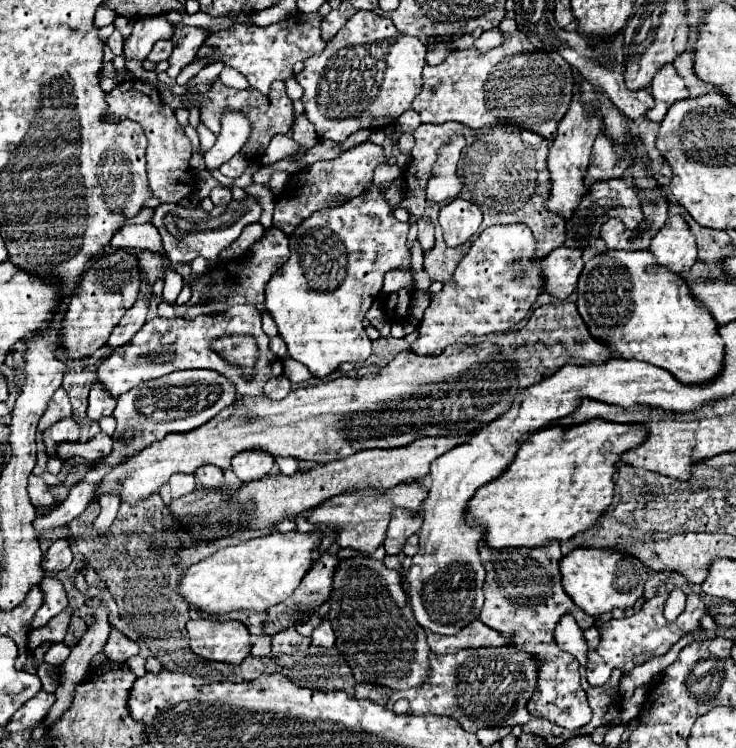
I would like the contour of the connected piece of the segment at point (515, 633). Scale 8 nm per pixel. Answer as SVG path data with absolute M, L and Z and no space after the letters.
M481 541L481 561L487 567L487 577L485 577L485 605L481 609L481 621L485 625L489 625L491 629L497 629L497 633L501 633L503 637L513 639L513 643L509 647L513 649L525 649L525 653L533 653L533 657L537 657L537 661L541 663L539 667L539 677L537 677L537 689L533 693L533 697L527 703L527 709L531 715L537 717L545 717L561 727L567 729L577 729L583 727L591 721L591 707L587 703L587 695L581 687L581 675L579 675L579 665L577 659L561 649L557 649L557 643L553 641L553 629L559 621L559 617L563 613L573 613L579 627L581 629L589 629L595 625L595 619L591 615L587 615L581 607L575 607L573 599L565 593L563 585L561 585L561 573L559 573L559 543L553 541L545 549L529 549L523 551L519 557L507 557L503 551L489 551L489 547Z

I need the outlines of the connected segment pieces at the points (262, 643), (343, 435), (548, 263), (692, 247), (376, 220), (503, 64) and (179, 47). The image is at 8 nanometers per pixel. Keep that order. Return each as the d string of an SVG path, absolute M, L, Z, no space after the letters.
M265 635L253 637L253 649L251 649L251 655L263 657L263 655L269 655L269 653L271 653L271 637L265 637Z
M565 301L541 305L533 311L527 325L521 330L479 336L477 345L456 343L447 347L441 355L417 355L413 351L401 351L387 367L379 371L379 375L373 375L371 379L339 377L335 381L319 383L315 387L293 389L285 399L279 401L269 399L265 395L241 397L233 407L221 411L217 417L213 417L199 429L193 429L189 433L169 433L165 439L155 441L141 453L125 457L125 461L117 463L105 475L105 481L97 485L93 501L99 501L99 495L103 493L113 493L119 495L123 503L137 505L157 493L161 485L169 483L169 477L173 473L195 473L195 469L199 469L201 465L229 469L231 459L237 453L251 449L265 451L273 457L295 457L313 463L327 463L339 457L343 459L347 455L353 455L361 449L403 447L425 435L463 435L479 431L481 425L501 417L511 407L513 399L521 389L551 377L563 365L605 363L611 357L613 353L609 353L609 345L601 345L601 341L591 339L591 333L583 323L575 303Z
M557 247L553 253L543 257L541 267L545 291L555 299L567 299L575 291L579 273L583 269L581 249Z
M671 215L649 247L659 265L673 273L687 273L697 261L695 237L681 215Z
M383 163L365 193L343 205L321 209L297 225L289 237L291 257L267 283L265 309L277 323L289 355L307 365L315 377L329 375L343 361L367 361L371 341L363 327L365 313L381 295L383 275L395 267L411 267L411 255L405 245L409 225L393 217L393 207L379 191L399 175L397 163Z
M511 19L501 21L501 35L505 41L487 53L479 53L475 47L465 51L451 51L441 65L427 65L423 69L423 91L413 101L413 109L421 115L423 123L441 125L447 121L457 121L471 129L481 129L485 125L491 125L491 119L495 119L535 131L537 135L543 135L547 141L555 137L557 125L567 113L569 103L573 99L575 79L571 65L563 57L555 57L533 49L529 39L517 29L515 21Z
M177 27L177 33L173 35L173 55L169 57L169 77L177 77L179 71L189 65L195 59L197 49L203 45L207 37L207 29L199 29L199 27Z

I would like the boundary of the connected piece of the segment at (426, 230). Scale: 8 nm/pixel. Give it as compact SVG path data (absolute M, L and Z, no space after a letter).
M423 217L423 219L417 221L417 227L419 227L417 241L419 241L423 253L427 253L427 251L433 249L433 245L435 245L435 239L433 239L433 225L431 225L431 221L429 221L427 217Z

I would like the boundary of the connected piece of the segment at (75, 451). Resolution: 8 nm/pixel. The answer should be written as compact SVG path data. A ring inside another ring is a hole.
M97 433L93 437L93 441L87 441L87 443L61 443L61 445L57 445L57 455L61 459L79 455L85 461L99 461L99 459L107 457L111 453L111 449L113 449L113 439L105 433Z

